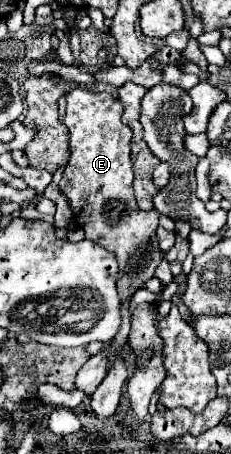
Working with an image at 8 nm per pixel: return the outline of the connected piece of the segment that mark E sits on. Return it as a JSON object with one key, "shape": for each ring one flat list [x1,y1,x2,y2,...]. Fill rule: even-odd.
{"shape":[[75,89,75,93,66,95,66,113,63,123,67,125,71,133,71,159,67,167,63,169,63,177,59,181,61,191,69,197,75,225,85,231,85,237,103,245,105,249,111,249,119,257,121,267,121,281,119,281,119,293,121,301,127,301,139,287,145,285,147,279,153,277,155,267,161,263,161,253,155,243,155,229,159,225,159,213,157,211,141,211,133,195,133,161,131,161,131,129,121,121,123,105,117,99,117,95,111,93,87,93,85,89]]}

